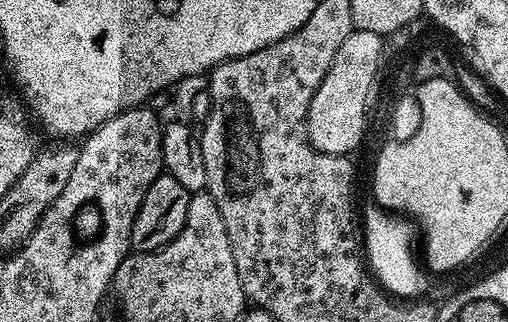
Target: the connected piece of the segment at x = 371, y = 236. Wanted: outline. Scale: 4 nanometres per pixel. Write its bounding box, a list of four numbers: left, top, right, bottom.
[361,203,431,299]

